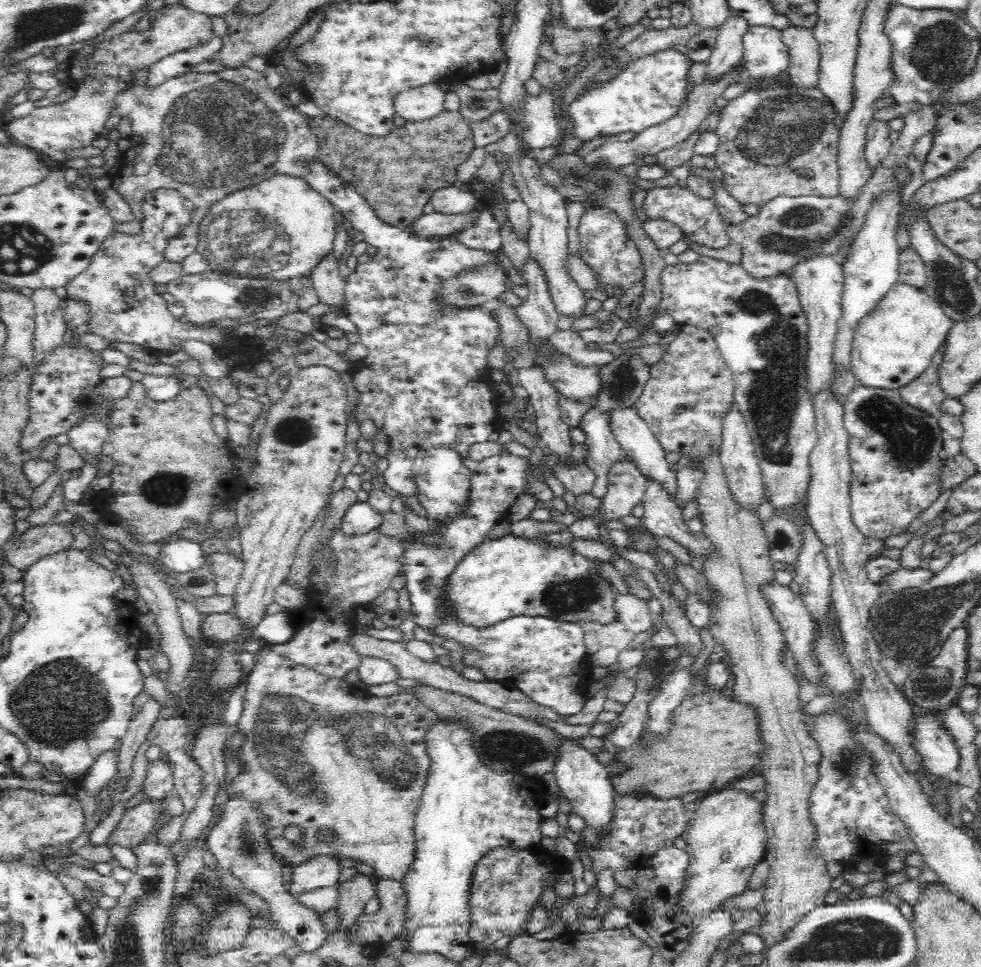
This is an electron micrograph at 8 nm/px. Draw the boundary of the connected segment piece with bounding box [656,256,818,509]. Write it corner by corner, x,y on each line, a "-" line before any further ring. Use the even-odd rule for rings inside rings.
701,256
693,264
666,265
660,277
662,302
658,312
670,311
677,325
700,327
714,335
722,358
733,374
734,403
751,434
755,457
761,468
764,498
774,508
798,502
806,497
810,482
809,454
816,446
818,435
813,396
808,390
807,352
808,325
794,281
784,274
770,278
750,278
741,264

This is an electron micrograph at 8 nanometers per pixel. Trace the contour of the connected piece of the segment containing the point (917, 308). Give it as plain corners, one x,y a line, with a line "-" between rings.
896,281
895,285
869,310
857,324
851,342
851,370
858,382
871,387
897,390
920,376
931,364
936,352
946,342
948,332
955,320
944,313
936,298
926,292
926,288
914,286
906,281

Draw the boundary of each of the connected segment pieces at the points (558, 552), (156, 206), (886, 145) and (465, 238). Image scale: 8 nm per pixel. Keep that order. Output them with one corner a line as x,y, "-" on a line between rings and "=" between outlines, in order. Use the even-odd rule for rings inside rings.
509,533
506,536
480,543
465,554
448,575
442,588
442,602
445,614
462,627
474,627
478,631
495,626
516,616
544,616
565,622
588,621
602,625
618,621
614,611
614,592
610,583
602,577
596,563
578,554
572,548
547,548
535,540
521,538
=
161,189
146,196
142,202
142,213
144,220
141,222
140,234
132,235
112,231
102,242
101,248
96,252
92,263
88,266
84,273
75,276
64,288
66,288
67,296
70,298
84,299
90,304
92,318
88,320
88,332
99,335
110,341
132,342
146,346
161,354
171,354
179,350
180,343
186,339
196,339
208,343
210,346
220,350
220,352
229,351
234,354
242,354
243,360
236,359
237,366
243,366
244,362
250,359
260,359
266,355
262,352
260,342
257,338
242,338
226,335
222,328
209,324
204,324
202,328
190,327
184,319
176,320
172,313
167,309
168,303
164,301
161,295
156,291
156,281
147,277
147,273
154,266
164,261
164,250
166,250
167,240
174,236
182,225
186,225
192,214
192,203
186,200
182,195
174,190
-
108,306
112,306
112,312
128,312
128,310
136,310
142,314
108,314
=
873,120
867,130
865,158
868,168
875,172
891,152
890,128
886,121
=
490,210
477,211
475,223
457,233
462,245
472,250
485,251
490,254
501,248
500,224

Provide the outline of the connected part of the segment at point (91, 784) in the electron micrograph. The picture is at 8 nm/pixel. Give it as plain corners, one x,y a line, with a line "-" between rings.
116,750
102,752
89,769
89,775
79,786
88,791
90,796
96,797
99,789
104,787
117,774
119,753

